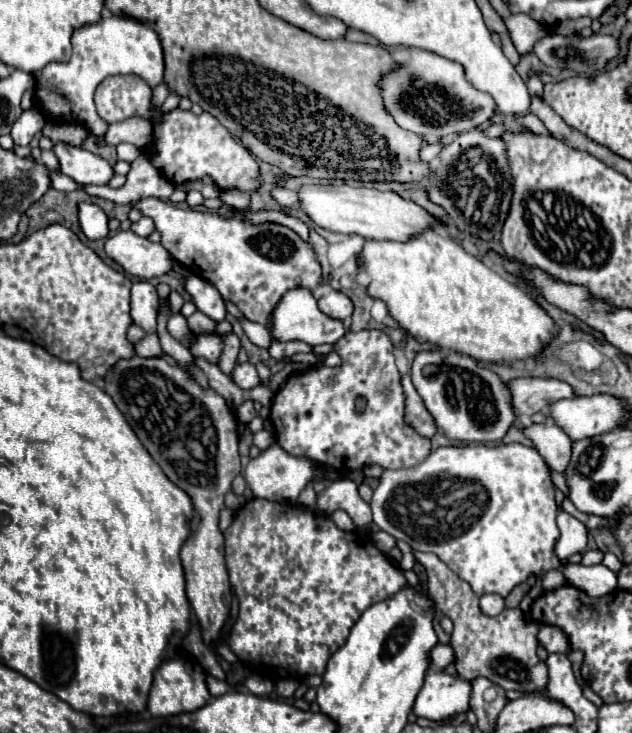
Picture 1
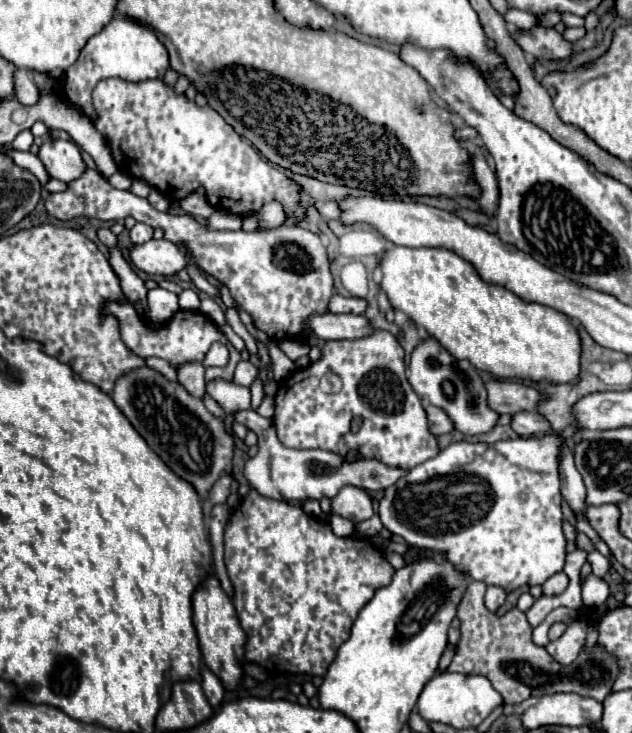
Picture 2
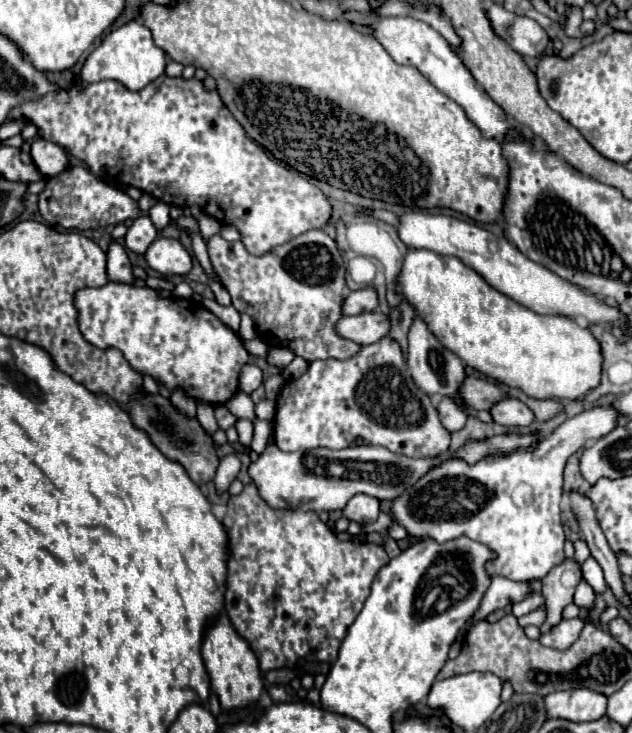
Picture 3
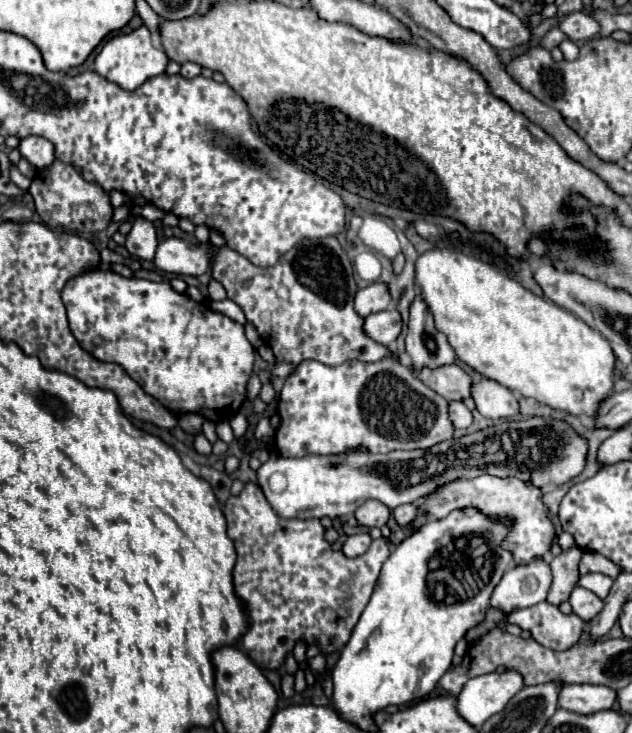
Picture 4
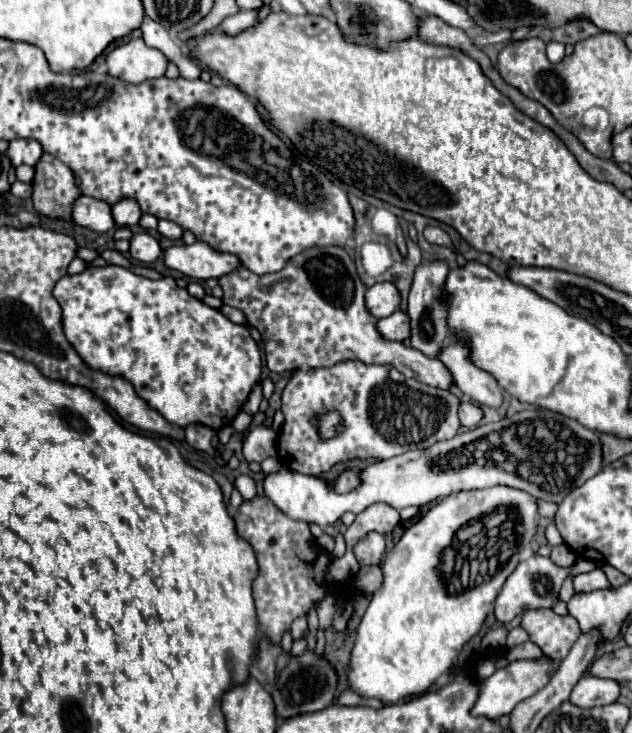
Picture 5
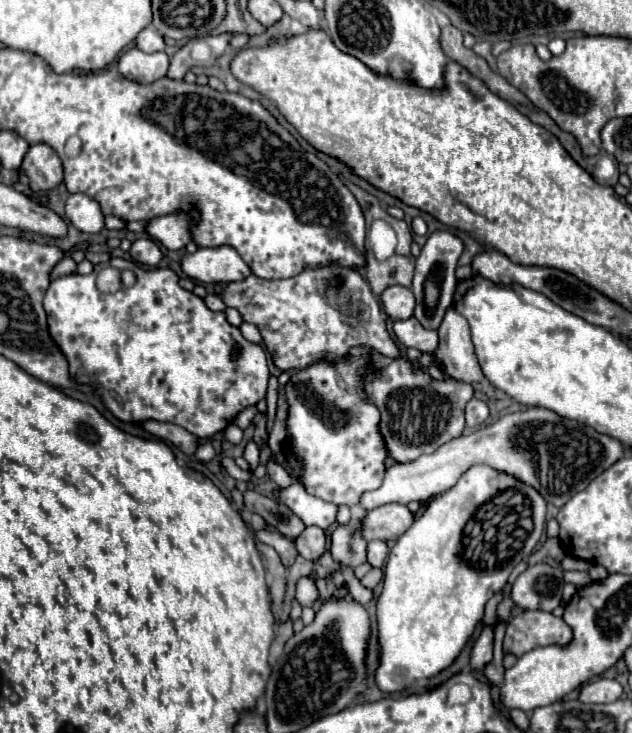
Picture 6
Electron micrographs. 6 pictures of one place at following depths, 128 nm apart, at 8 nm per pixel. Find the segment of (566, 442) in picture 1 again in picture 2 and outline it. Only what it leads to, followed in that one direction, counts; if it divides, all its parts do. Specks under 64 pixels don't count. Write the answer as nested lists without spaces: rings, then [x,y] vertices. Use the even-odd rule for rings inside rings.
[[[520,412],[520,414],[512,416],[510,426],[522,438],[530,438],[530,436],[538,436],[538,434],[554,434],[548,420],[544,420],[544,416],[540,416],[538,412]],[[562,444],[560,446],[560,484],[562,484],[562,496],[568,500],[574,514],[584,514],[584,500],[586,500],[586,488],[582,482],[582,476],[574,468],[572,450]]]

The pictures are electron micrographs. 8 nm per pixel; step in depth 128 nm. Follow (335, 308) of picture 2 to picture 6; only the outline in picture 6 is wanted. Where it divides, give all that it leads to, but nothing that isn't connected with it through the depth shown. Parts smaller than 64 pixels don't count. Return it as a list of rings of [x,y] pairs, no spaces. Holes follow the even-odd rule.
[[[388,286],[382,294],[380,294],[380,302],[384,306],[384,312],[392,318],[392,320],[406,320],[412,316],[416,300],[410,288],[404,286]]]

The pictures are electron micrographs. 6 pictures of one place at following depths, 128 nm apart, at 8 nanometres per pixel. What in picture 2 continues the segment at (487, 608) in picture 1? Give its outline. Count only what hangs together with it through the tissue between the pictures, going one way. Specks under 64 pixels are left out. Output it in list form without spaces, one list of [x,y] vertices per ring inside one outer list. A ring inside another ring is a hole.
[[[488,586],[486,596],[484,596],[484,604],[486,604],[486,608],[488,608],[490,612],[496,612],[496,610],[504,604],[504,600],[506,600],[506,592],[504,592],[502,588],[498,588],[498,586]]]

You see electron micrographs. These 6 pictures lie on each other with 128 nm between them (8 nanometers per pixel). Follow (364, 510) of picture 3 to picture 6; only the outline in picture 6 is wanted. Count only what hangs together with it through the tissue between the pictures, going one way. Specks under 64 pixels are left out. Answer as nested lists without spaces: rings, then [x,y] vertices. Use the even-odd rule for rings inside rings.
[[[384,504],[364,514],[364,540],[392,540],[414,522],[414,514],[402,504]]]

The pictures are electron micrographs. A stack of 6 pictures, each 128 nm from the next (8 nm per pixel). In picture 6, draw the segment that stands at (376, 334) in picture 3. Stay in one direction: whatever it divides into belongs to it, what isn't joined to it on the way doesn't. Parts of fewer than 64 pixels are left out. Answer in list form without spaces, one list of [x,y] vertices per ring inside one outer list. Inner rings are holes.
[[[410,316],[408,320],[394,320],[394,338],[400,346],[418,348],[422,352],[434,352],[438,348],[438,332],[422,328],[422,324]]]

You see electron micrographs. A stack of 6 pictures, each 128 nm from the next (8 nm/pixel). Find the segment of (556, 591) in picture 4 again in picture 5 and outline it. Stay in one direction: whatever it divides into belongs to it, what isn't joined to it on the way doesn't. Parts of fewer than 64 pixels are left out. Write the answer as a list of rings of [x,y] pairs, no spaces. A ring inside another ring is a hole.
[[[562,544],[562,546],[554,546],[552,548],[552,554],[550,554],[550,558],[552,558],[552,562],[556,564],[556,566],[560,566],[560,568],[570,568],[574,562],[576,562],[576,552],[572,552],[566,544]]]

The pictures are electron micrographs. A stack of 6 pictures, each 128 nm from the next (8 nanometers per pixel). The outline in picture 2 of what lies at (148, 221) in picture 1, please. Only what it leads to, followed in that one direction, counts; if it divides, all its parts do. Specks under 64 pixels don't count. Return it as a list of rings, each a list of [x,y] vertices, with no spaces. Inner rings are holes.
[[[136,222],[136,226],[130,230],[130,238],[132,238],[132,244],[142,244],[142,242],[148,242],[152,238],[152,228],[148,224],[142,224],[142,222]]]

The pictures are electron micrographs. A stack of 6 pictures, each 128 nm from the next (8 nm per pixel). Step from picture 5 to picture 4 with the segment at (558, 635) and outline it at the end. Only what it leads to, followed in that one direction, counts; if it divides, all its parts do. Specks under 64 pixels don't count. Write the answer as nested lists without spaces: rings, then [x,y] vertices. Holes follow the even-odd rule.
[[[548,602],[514,610],[506,620],[510,624],[518,624],[522,630],[528,630],[538,644],[550,650],[572,648],[584,632],[584,620],[580,620],[576,614],[562,614],[558,606]]]

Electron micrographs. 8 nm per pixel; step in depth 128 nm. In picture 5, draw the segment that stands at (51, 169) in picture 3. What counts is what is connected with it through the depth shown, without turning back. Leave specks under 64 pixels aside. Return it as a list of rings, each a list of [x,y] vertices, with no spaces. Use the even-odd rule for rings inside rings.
[[[12,140],[10,142],[10,148],[6,152],[6,156],[10,158],[10,162],[14,166],[20,166],[20,164],[30,164],[30,166],[36,166],[38,160],[42,158],[44,150],[40,148],[40,142],[38,140]]]

